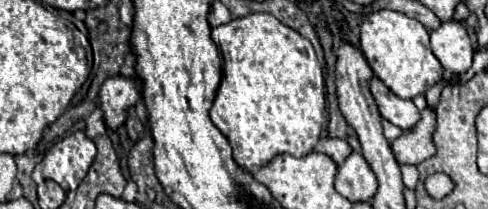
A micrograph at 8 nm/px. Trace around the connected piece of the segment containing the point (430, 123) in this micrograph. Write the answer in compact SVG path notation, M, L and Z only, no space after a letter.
M426 107L422 111L420 121L412 127L410 133L400 135L396 141L392 141L392 151L396 155L396 161L402 165L418 165L420 161L426 161L436 153L432 133L436 129L436 111L432 107Z

